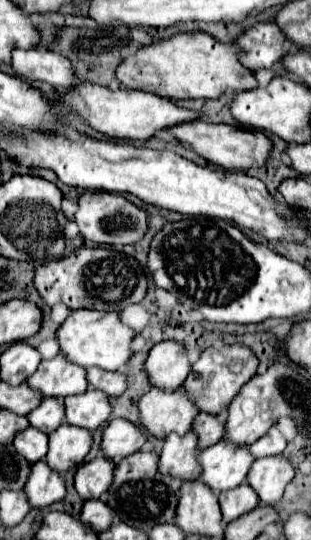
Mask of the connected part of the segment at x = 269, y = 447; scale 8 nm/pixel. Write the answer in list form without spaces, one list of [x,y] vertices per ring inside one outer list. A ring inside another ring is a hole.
[[[272,427],[264,437],[254,441],[248,449],[254,459],[260,459],[260,457],[268,457],[268,455],[280,455],[284,451],[284,447],[286,447],[286,439],[282,437],[282,433],[278,429]]]

